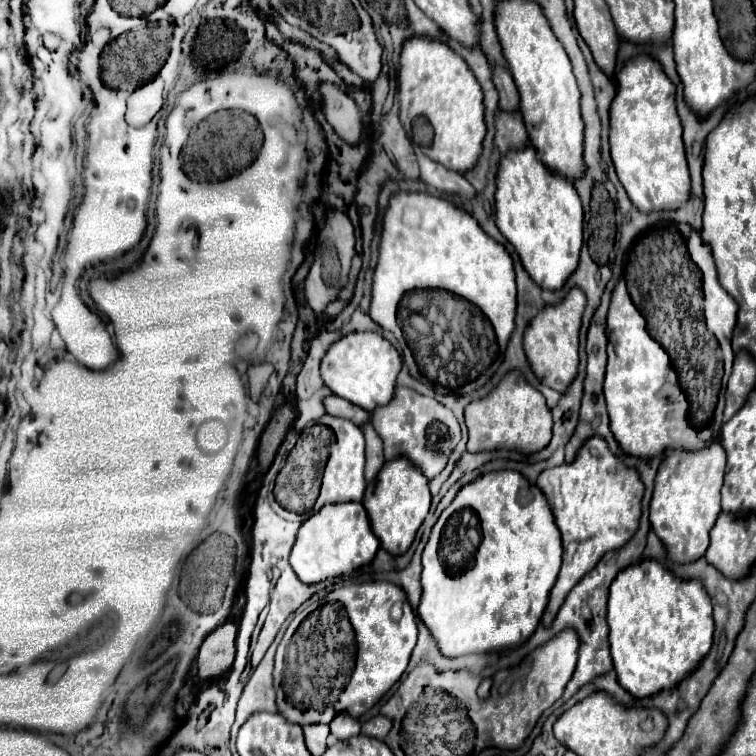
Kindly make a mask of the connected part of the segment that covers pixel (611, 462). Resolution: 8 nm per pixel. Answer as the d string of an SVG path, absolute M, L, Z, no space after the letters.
M593 436L583 444L573 464L545 470L539 476L537 486L549 502L565 548L563 566L541 620L545 628L551 628L553 616L557 616L557 608L561 608L565 596L573 590L573 584L577 584L585 572L591 572L605 552L623 548L633 538L633 532L637 532L641 518L643 482L633 468L627 468L609 452L601 436Z

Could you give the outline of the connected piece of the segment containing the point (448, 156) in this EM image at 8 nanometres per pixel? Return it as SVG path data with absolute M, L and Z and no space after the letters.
M413 38L405 42L399 70L399 100L401 122L407 130L411 130L411 120L417 116L425 116L435 130L431 148L419 148L423 154L463 174L477 166L487 134L483 92L467 64L447 44L431 38Z

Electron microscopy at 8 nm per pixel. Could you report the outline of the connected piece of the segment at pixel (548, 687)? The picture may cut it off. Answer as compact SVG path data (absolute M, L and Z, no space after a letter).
M563 630L557 638L529 654L513 672L499 672L495 676L493 698L481 702L475 694L469 698L467 716L475 726L475 748L519 748L529 732L535 728L543 710L551 708L571 680L577 664L579 640L573 630Z

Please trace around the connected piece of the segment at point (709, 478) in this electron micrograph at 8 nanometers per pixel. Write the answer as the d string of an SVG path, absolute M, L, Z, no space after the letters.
M719 442L697 452L669 452L659 466L651 500L651 526L667 548L671 560L689 564L699 560L709 548L709 532L721 512L719 490L723 486L725 450Z

